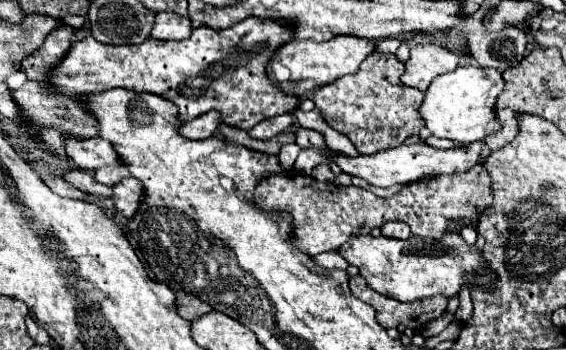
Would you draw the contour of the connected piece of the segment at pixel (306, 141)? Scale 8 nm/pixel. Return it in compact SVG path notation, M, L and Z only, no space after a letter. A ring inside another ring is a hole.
M299 128L297 130L297 144L299 148L315 148L323 154L329 154L331 160L335 160L335 164L349 176L357 176L357 178L363 178L367 180L369 184L373 186L395 186L395 184L407 184L407 182L415 182L419 178L423 178L425 174L459 174L459 172L465 172L469 168L473 168L479 160L479 152L481 148L485 146L483 142L473 142L471 146L463 148L463 150L437 150L437 148L431 148L427 144L413 144L413 146L407 146L407 144L401 144L401 146L395 146L395 148L389 148L389 150L379 150L375 154L369 154L369 156L355 156L355 158L349 158L337 150L327 150L327 144L323 140L323 136L315 130L305 130L305 128Z

